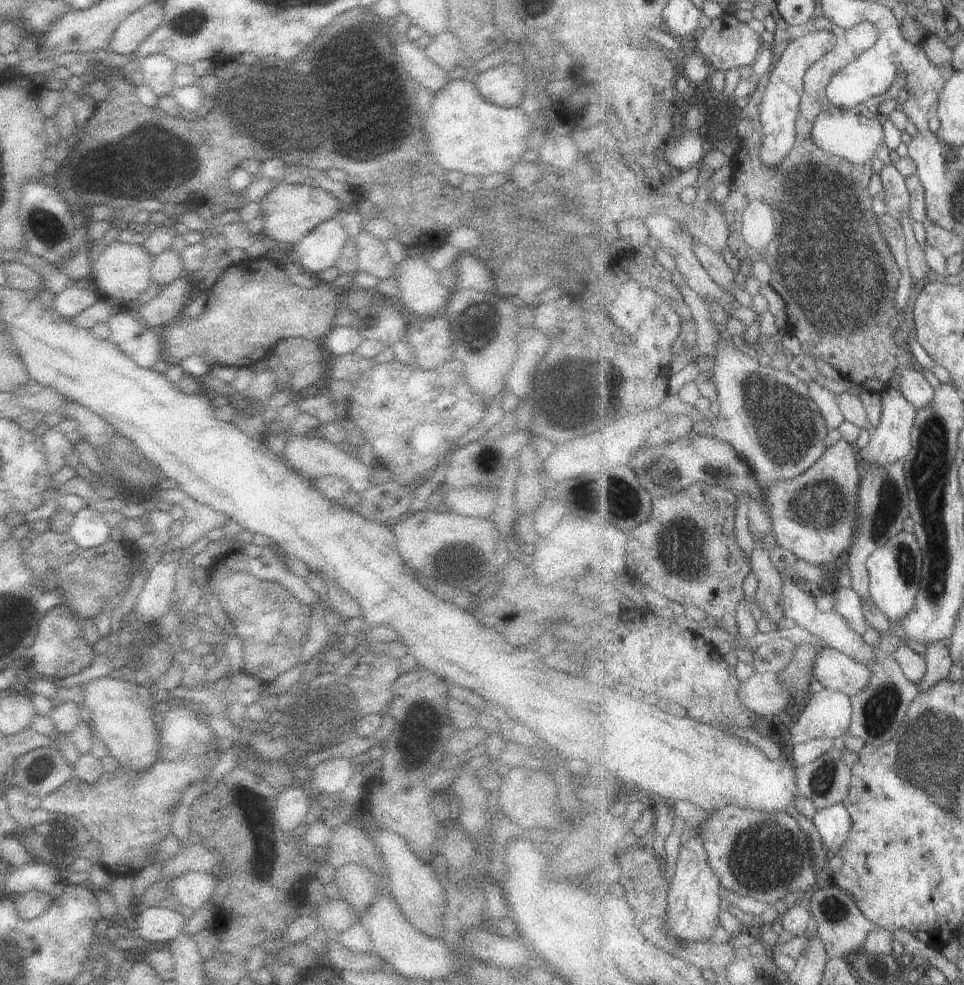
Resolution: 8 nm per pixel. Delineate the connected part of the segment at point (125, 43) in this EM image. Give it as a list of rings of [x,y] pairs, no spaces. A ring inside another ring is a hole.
[[[146,4],[120,24],[110,42],[114,53],[133,54],[160,27],[164,12],[158,4]]]

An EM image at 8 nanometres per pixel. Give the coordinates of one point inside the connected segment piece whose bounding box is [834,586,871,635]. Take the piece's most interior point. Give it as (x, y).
(848, 601)

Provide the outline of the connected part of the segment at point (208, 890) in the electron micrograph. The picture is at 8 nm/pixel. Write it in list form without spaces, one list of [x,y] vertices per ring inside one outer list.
[[[189,871],[169,882],[183,907],[196,911],[217,896],[220,879],[201,871]]]

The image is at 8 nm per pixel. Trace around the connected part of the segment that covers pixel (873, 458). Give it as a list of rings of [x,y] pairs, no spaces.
[[[893,387],[883,394],[883,418],[880,427],[871,435],[868,445],[861,450],[861,464],[866,467],[885,468],[906,460],[913,448],[912,434],[919,416],[916,406]]]

